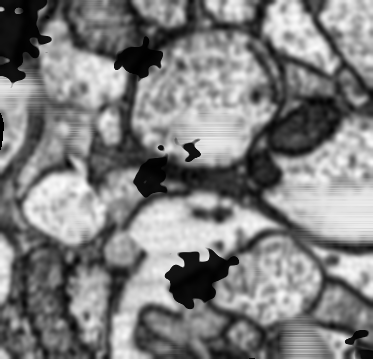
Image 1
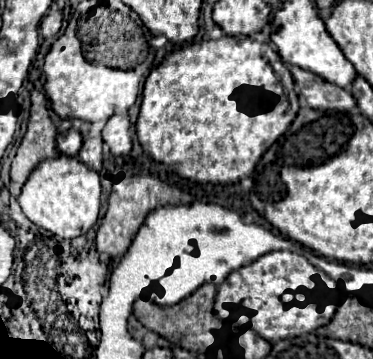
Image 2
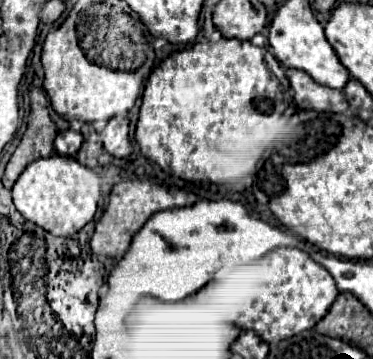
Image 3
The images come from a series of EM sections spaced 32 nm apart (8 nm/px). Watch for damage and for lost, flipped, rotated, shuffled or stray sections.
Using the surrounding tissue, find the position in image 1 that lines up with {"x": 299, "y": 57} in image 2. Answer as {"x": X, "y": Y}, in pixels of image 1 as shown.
{"x": 288, "y": 48}

